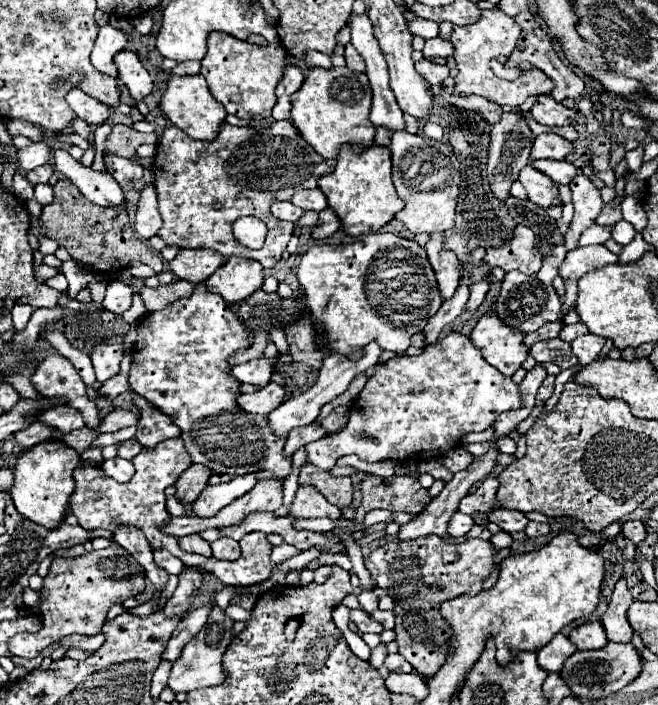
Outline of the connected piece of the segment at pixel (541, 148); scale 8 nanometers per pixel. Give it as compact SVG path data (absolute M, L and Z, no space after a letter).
M542 133L536 137L532 145L530 159L566 159L572 153L574 145L568 139L556 133Z

